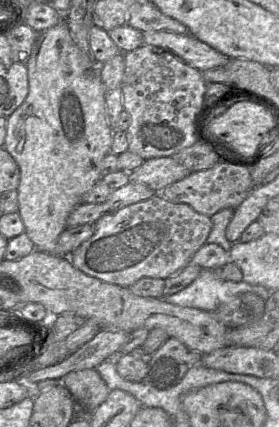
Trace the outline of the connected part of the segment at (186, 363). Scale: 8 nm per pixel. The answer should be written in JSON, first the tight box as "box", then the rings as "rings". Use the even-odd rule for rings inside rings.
{"box":[144,337,201,389],"rings":[[[170,337],[154,354],[146,357],[148,373],[144,381],[157,389],[173,387],[183,379],[191,367],[201,362],[201,357],[200,353]]]}

